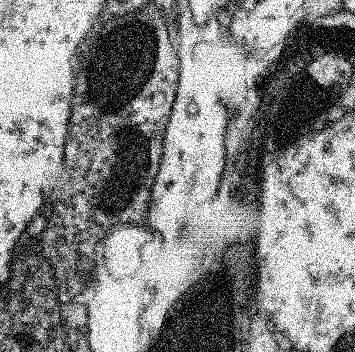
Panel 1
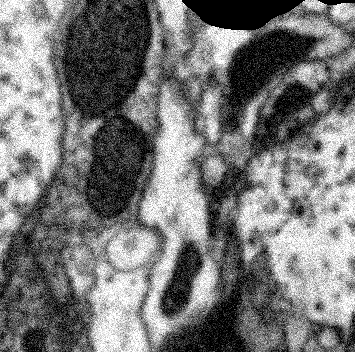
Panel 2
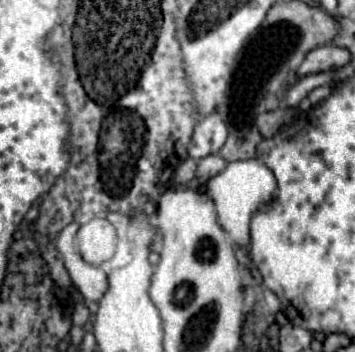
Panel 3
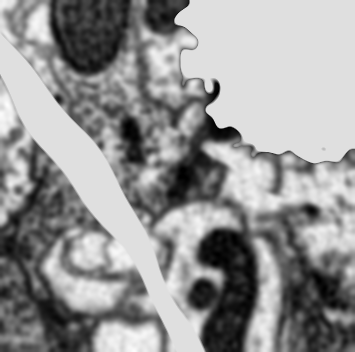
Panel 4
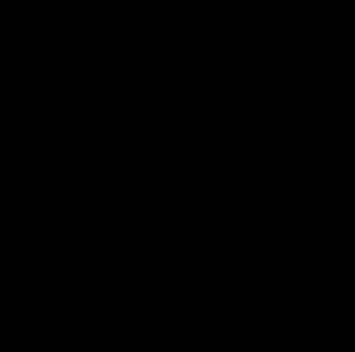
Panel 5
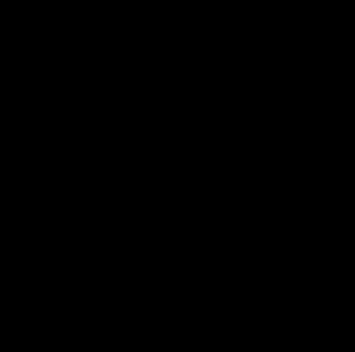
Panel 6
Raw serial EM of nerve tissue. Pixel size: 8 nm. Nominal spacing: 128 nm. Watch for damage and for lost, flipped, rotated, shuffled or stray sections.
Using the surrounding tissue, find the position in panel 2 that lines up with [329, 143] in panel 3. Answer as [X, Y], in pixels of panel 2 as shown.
[319, 156]

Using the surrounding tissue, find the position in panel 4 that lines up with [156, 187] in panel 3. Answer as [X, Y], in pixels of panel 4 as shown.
[173, 181]

